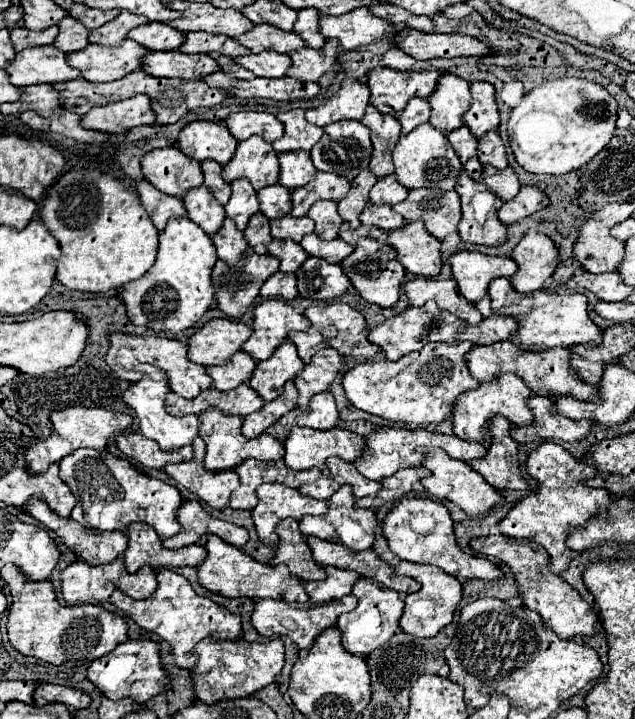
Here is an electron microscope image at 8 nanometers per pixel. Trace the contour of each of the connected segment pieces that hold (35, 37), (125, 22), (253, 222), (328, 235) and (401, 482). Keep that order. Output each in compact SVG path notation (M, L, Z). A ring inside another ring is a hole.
M50 26L46 30L40 30L40 32L32 32L28 28L14 28L10 32L10 38L12 38L12 44L14 44L14 50L20 52L28 46L44 46L44 44L52 44L54 38L58 34L58 26Z
M120 10L120 14L114 20L106 22L100 28L94 28L88 34L88 42L92 42L92 44L106 44L106 46L118 46L122 40L126 40L126 34L132 28L142 26L146 22L148 22L146 16L138 16L138 14L132 14L128 10Z
M256 212L244 230L244 238L256 254L266 254L266 244L272 240L270 220L262 212Z
M320 200L316 202L308 216L316 222L316 228L314 232L324 238L324 240L334 240L338 236L338 228L342 224L342 218L338 216L338 210L336 210L336 202L330 202L330 200Z
M414 466L414 468L398 470L396 474L380 480L382 492L378 492L376 496L370 496L370 498L356 500L356 506L358 508L376 510L378 506L382 506L386 502L396 502L396 500L402 498L402 494L408 494L412 490L412 486L416 482L420 482L422 478L426 478L426 476L430 476L430 470L426 470L424 466Z

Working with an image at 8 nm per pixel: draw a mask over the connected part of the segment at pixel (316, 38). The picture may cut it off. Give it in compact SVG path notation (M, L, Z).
M302 8L298 10L298 20L294 24L294 32L304 40L308 48L320 50L326 42L326 38L318 32L318 18L320 12L316 8Z

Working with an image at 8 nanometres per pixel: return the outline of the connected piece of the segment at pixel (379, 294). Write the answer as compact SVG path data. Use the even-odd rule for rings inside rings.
M362 238L362 240L358 240L354 252L350 256L346 256L340 266L342 266L344 274L350 278L350 282L354 284L354 288L358 290L358 294L366 302L378 304L382 308L390 308L398 302L400 286L402 286L402 278L404 278L404 268L396 260L396 252L388 244L382 244L374 238Z

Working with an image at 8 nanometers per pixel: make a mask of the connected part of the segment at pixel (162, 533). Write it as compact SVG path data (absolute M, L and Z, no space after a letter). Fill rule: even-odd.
M74 450L60 460L60 478L76 496L72 518L86 528L96 530L122 530L132 522L146 522L160 538L170 538L182 528L176 520L176 510L182 504L180 492L152 476L136 470L128 460L108 454L106 450Z

